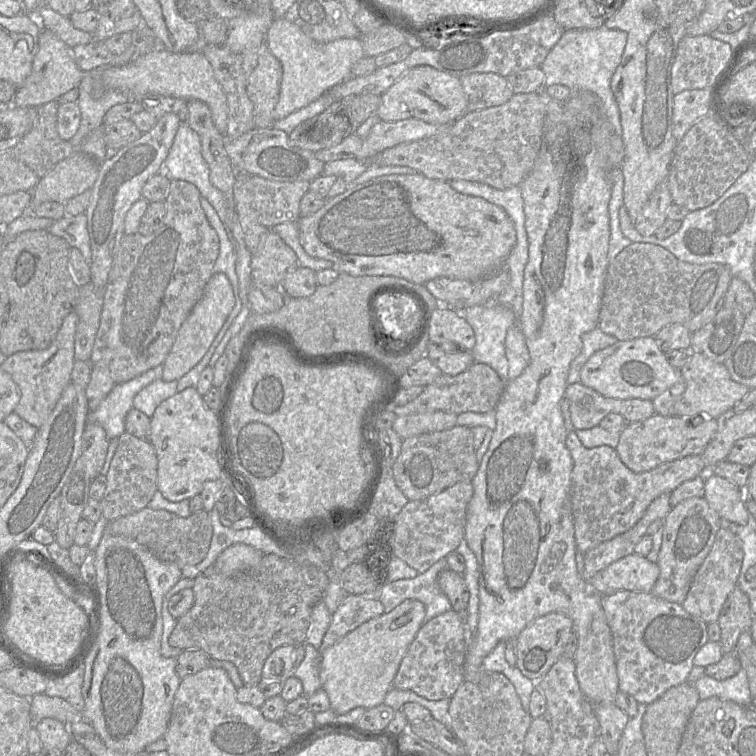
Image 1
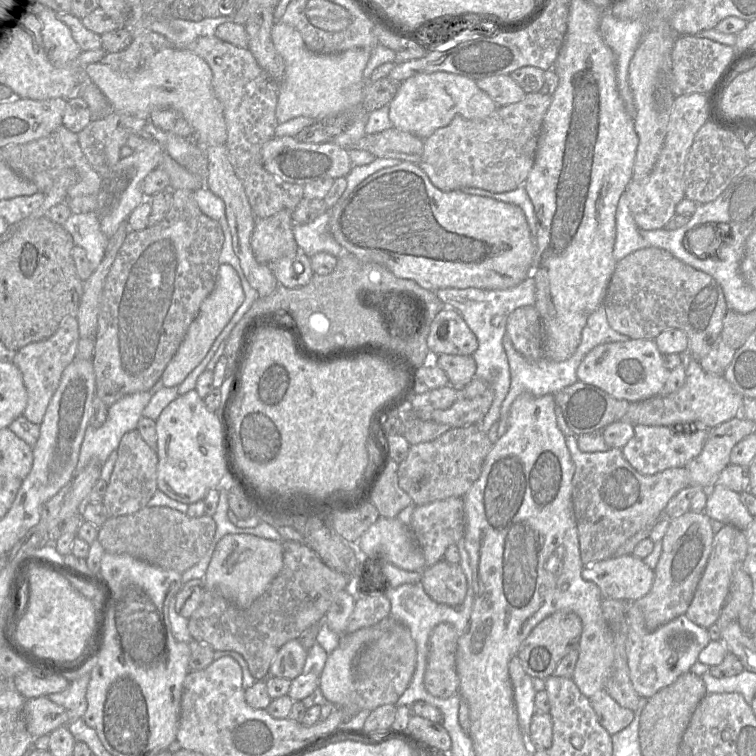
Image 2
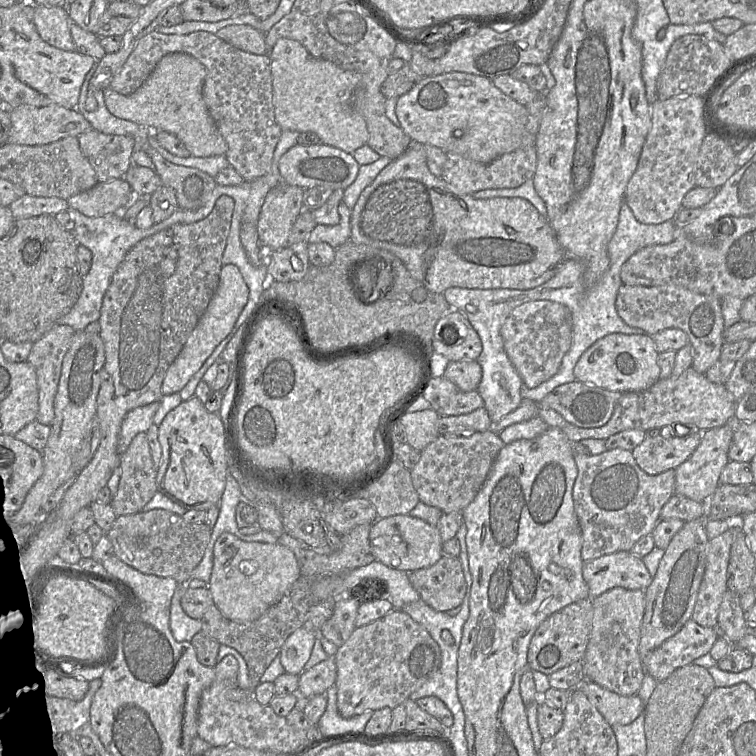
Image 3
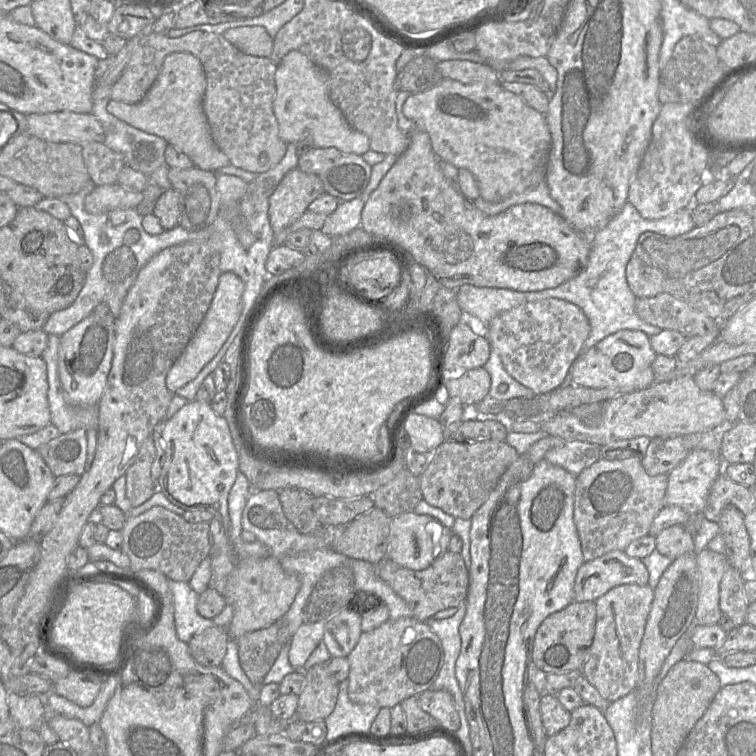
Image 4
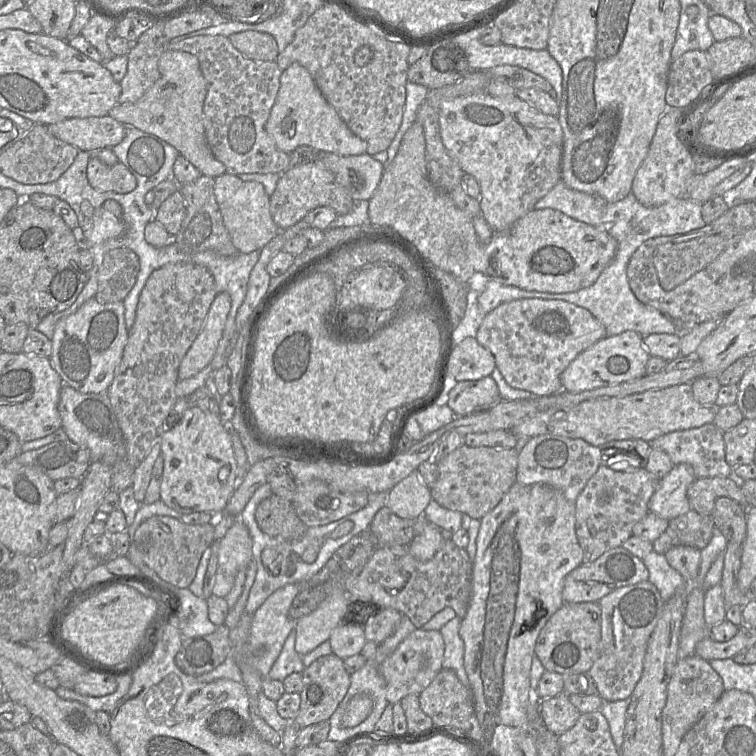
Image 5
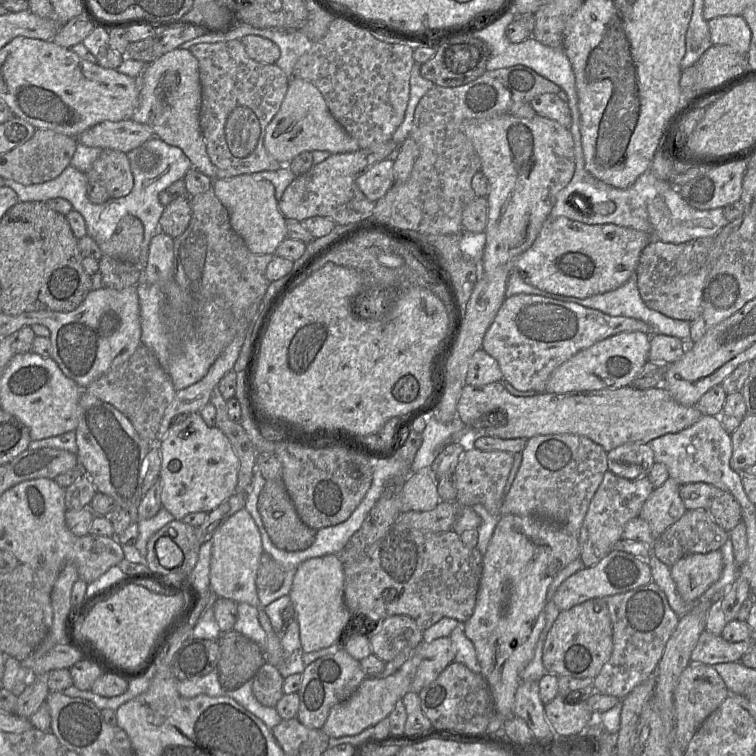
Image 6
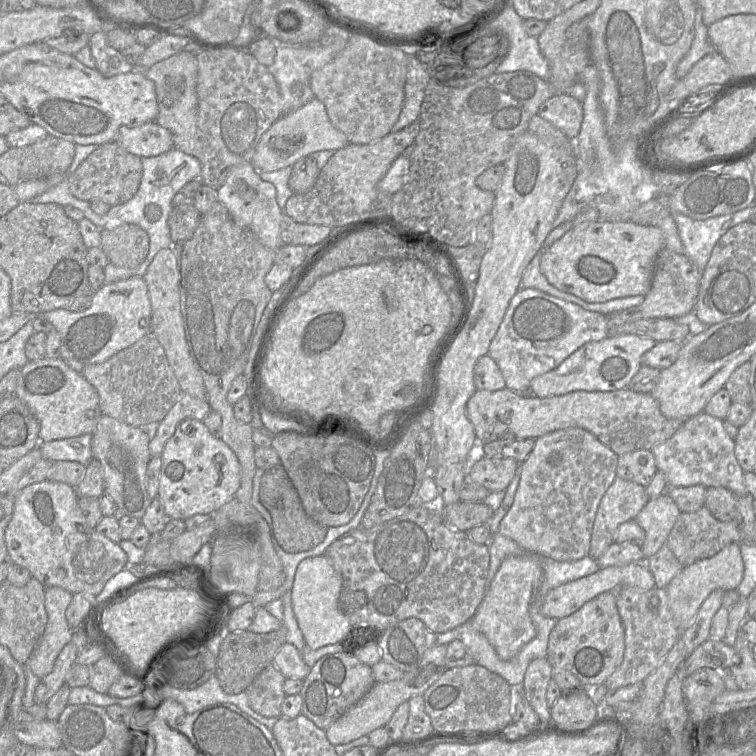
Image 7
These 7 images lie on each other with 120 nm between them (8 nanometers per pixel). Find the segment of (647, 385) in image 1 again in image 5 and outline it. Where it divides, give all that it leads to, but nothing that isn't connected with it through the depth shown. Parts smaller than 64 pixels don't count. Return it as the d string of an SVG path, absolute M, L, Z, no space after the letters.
M625 331L615 336L605 336L581 352L562 372L562 390L583 392L639 379L646 375L650 354L644 346L644 338L635 331Z

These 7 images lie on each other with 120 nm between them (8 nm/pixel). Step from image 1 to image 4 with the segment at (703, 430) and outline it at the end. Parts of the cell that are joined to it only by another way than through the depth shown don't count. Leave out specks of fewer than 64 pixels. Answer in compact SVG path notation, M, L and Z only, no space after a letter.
M683 436L654 438L641 458L641 464L650 476L669 474L684 461L690 451Z

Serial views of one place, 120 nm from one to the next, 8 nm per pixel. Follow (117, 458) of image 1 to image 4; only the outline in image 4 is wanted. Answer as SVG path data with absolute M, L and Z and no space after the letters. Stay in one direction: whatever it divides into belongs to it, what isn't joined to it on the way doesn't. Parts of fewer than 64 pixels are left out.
M148 437L141 446L136 460L125 472L126 497L135 508L147 501L157 490L151 478L151 466L156 456L153 438Z

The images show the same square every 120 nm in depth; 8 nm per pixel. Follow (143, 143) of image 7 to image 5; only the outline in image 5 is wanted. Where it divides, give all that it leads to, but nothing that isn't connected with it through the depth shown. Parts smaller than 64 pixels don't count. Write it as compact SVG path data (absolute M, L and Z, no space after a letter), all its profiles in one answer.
M109 115L87 118L68 118L47 125L60 140L79 151L112 148L125 137L126 127Z

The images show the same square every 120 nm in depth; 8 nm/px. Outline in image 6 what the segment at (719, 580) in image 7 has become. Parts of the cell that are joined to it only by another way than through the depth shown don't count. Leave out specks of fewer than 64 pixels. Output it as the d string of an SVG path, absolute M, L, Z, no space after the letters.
M720 550L690 554L670 569L681 598L687 603L694 603L721 577L723 556Z

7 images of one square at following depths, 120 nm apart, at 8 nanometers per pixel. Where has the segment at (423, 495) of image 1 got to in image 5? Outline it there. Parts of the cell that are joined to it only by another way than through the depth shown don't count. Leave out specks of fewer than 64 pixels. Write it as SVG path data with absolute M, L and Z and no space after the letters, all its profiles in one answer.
M462 444L438 462L439 477L430 489L432 499L446 509L481 520L516 482L517 466L515 448L469 447Z

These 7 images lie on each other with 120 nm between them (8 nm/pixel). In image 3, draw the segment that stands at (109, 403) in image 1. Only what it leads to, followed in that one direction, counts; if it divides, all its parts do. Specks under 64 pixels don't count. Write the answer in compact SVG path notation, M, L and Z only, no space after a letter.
M154 401L130 410L124 417L118 435L118 453L121 455L132 439L140 432L146 432L153 424L153 416L159 408L160 401Z

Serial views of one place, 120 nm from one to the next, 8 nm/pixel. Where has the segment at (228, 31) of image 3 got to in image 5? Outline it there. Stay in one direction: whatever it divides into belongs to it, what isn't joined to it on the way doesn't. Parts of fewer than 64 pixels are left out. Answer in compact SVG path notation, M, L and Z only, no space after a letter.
M243 31L230 35L232 45L246 58L254 61L275 61L278 45L275 38L265 32Z

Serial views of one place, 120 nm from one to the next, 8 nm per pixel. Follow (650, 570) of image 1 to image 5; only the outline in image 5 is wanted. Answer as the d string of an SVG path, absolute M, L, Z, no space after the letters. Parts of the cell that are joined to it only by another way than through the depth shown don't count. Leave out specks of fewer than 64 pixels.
M622 546L610 549L591 563L582 563L566 578L563 586L564 603L599 602L615 589L648 581L649 570L642 559Z

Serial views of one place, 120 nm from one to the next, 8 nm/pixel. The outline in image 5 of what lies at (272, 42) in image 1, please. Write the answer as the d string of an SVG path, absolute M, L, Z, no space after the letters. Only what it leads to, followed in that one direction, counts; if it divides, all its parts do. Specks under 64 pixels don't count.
M292 63L282 71L279 90L265 129L276 146L287 153L301 145L341 156L360 155L367 150L367 143L348 128L324 98L309 71L299 63Z

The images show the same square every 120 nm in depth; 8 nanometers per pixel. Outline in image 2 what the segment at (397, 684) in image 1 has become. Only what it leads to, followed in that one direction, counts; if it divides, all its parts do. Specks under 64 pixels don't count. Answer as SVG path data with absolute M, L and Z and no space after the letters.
M440 623L430 635L430 656L424 673L426 690L438 698L459 693L460 678L456 669L459 636L449 623Z

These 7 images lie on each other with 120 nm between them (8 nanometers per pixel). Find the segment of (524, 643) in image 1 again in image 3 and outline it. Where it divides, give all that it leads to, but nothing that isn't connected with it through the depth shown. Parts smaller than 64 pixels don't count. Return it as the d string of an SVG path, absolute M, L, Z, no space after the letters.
M591 598L579 600L551 614L532 636L527 654L528 668L550 675L576 661L582 661L588 645L592 622Z

